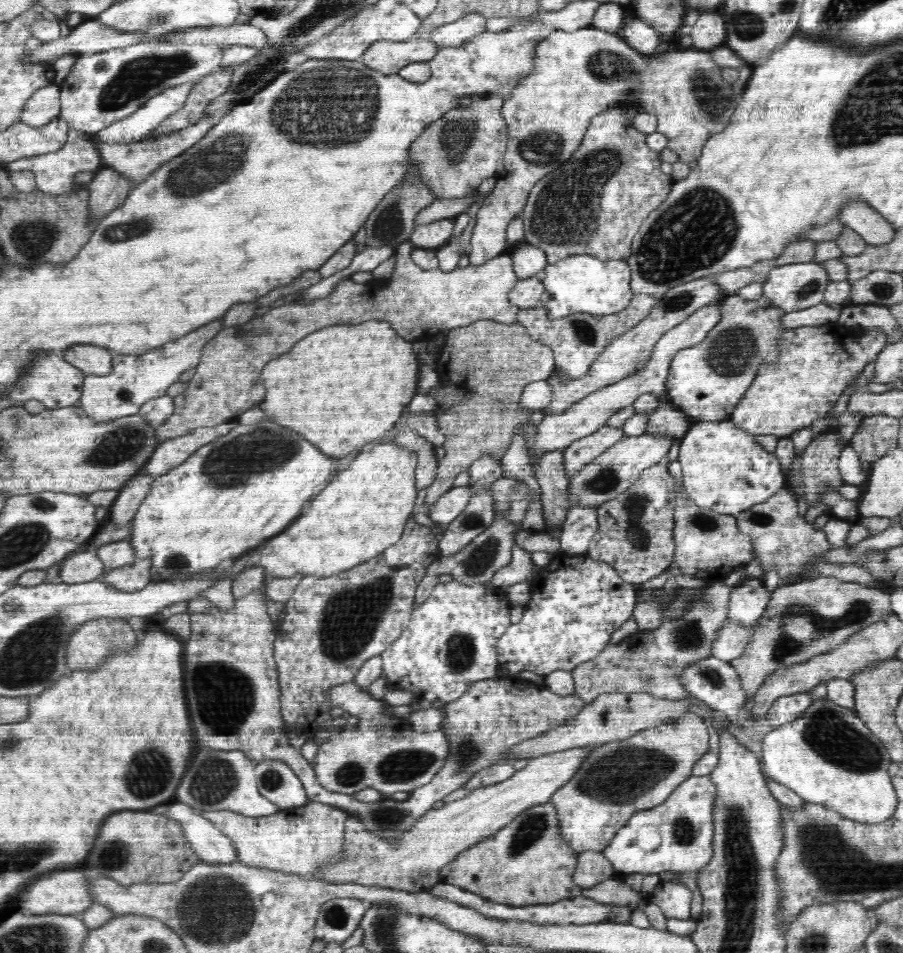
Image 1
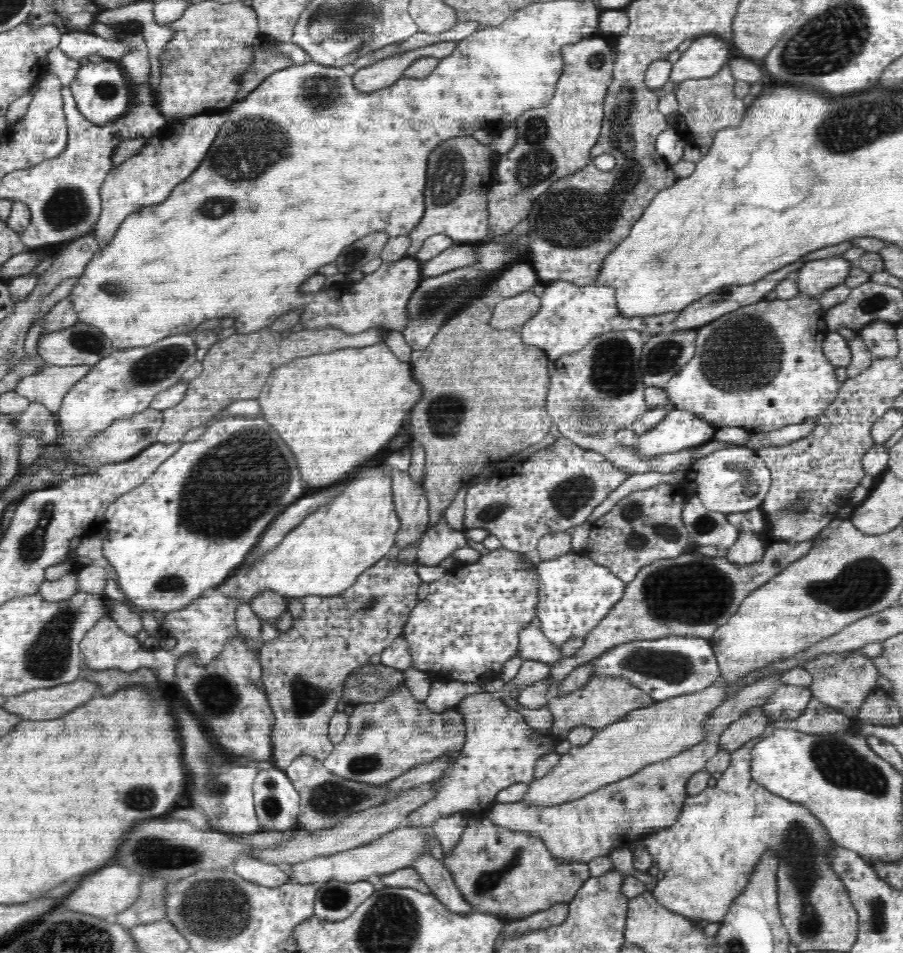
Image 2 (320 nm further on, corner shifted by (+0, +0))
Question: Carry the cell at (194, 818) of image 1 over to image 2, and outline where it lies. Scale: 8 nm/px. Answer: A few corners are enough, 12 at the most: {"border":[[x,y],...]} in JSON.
{"border":[[246,853],[232,868],[244,880],[268,888],[289,881],[284,867]]}

